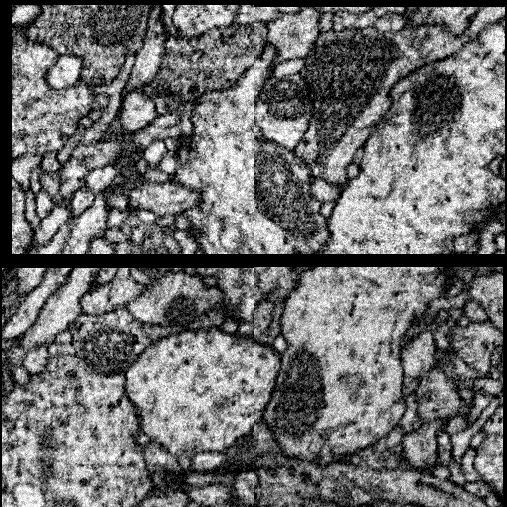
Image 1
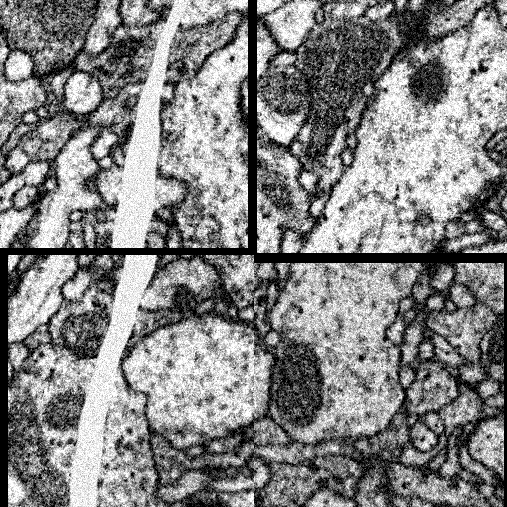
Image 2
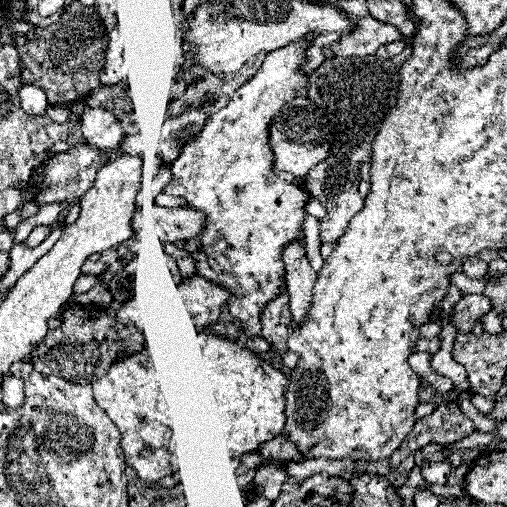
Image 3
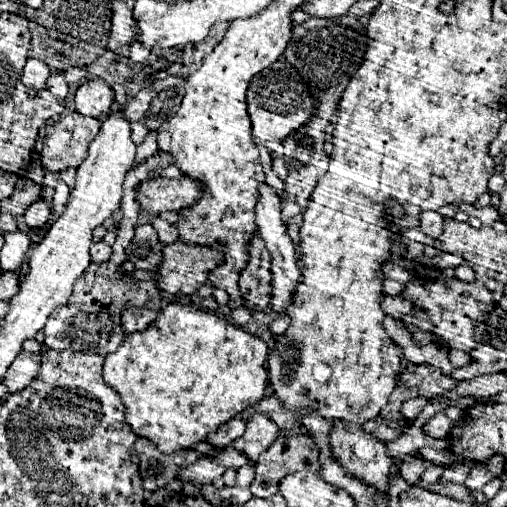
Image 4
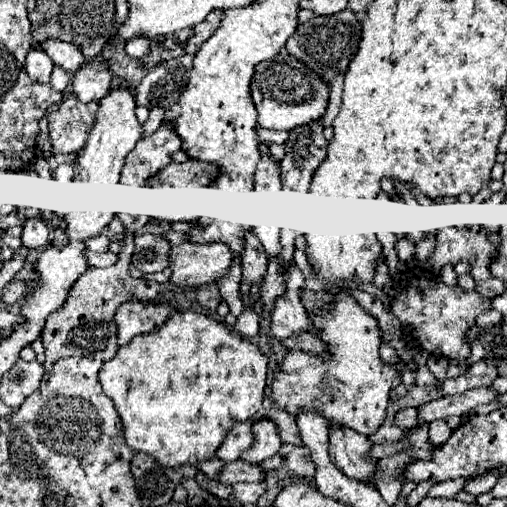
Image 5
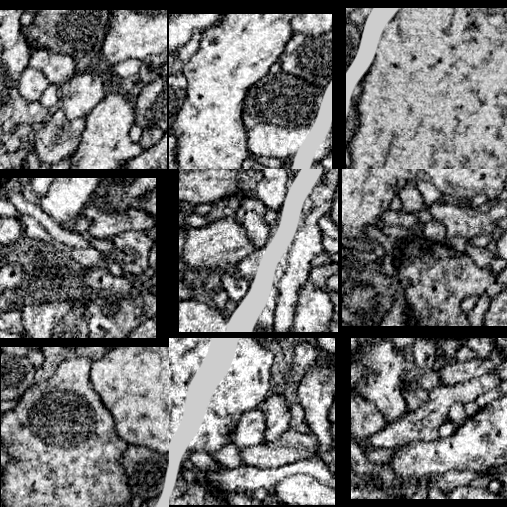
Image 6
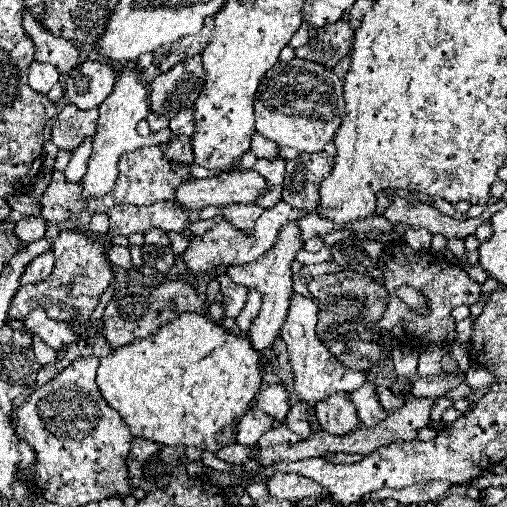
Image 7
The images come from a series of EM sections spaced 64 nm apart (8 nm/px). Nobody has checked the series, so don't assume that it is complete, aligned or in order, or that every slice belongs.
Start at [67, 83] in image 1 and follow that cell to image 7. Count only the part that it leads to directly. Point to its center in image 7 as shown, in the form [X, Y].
[43, 77]

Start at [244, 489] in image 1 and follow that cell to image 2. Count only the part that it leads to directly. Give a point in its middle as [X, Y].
[255, 473]

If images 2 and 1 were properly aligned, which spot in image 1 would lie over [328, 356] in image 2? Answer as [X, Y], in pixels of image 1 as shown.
[335, 362]

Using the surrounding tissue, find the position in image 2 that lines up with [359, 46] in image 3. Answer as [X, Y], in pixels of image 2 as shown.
[350, 9]

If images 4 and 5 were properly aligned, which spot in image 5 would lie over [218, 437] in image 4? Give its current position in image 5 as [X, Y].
[218, 452]

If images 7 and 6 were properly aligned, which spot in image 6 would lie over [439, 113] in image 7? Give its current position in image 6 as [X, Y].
[462, 127]

